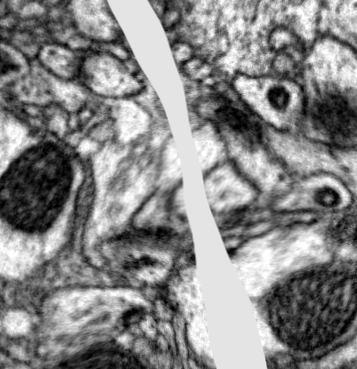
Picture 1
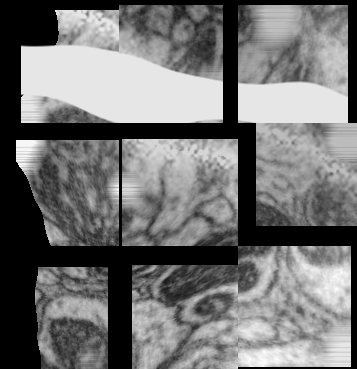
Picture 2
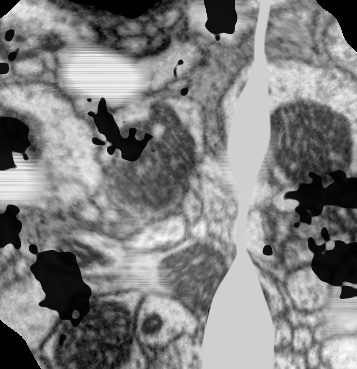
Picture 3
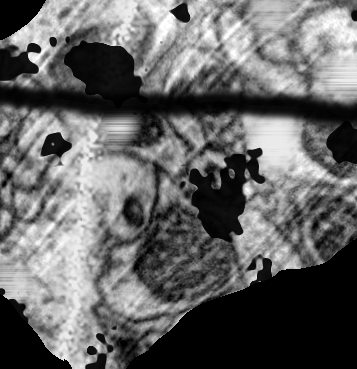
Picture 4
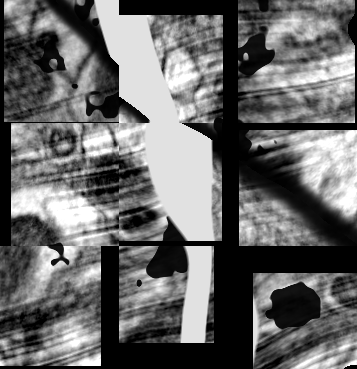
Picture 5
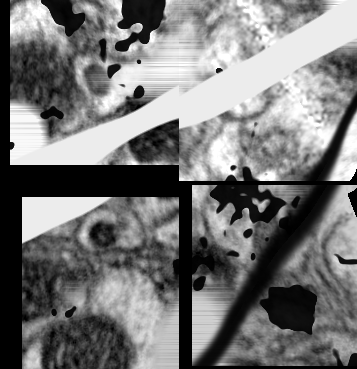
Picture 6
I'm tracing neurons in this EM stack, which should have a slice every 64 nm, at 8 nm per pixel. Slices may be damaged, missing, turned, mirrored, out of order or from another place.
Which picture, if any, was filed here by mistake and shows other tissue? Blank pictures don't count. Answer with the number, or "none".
none

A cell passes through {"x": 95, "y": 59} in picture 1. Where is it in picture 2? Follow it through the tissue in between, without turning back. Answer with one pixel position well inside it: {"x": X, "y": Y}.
{"x": 246, "y": 70}

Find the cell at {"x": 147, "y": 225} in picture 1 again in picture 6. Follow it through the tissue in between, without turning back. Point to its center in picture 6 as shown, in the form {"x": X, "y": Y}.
{"x": 197, "y": 229}

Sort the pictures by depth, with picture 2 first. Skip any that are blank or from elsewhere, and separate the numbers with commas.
2, 5, 4, 3, 6, 1

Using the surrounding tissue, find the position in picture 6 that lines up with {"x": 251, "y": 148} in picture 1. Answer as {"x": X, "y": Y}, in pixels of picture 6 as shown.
{"x": 141, "y": 158}

